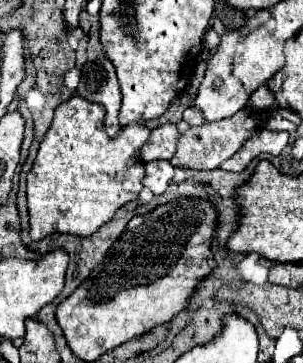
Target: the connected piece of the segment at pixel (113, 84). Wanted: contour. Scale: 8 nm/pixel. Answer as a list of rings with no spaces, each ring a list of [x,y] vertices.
[[[99,58],[95,62],[87,62],[81,68],[81,82],[77,94],[89,102],[97,102],[105,108],[105,132],[113,138],[121,126],[117,120],[119,104],[121,104],[121,90],[115,68],[109,58]]]

